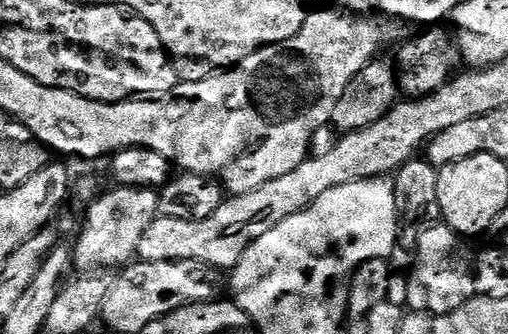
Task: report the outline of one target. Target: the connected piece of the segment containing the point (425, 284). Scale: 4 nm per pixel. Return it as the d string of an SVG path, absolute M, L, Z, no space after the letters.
M434 224L420 234L414 256L414 269L408 272L408 294L405 307L414 314L443 316L468 302L476 294L472 260L466 257L463 237L453 232L447 224Z

